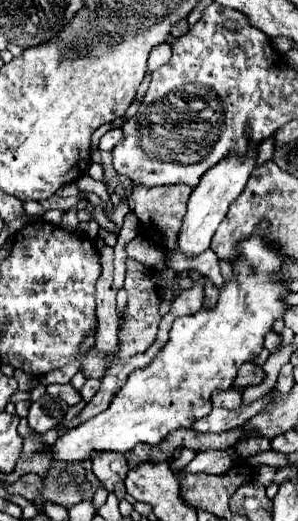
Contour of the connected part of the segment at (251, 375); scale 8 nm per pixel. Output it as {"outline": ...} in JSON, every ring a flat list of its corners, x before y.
{"outline":[[245,363,245,365,241,367,241,371,237,373,237,379,233,381,233,385,235,385,235,387,259,385,259,383,263,383,263,379,265,379,265,377,267,377,267,375,265,375,263,367,253,365,253,363]]}

